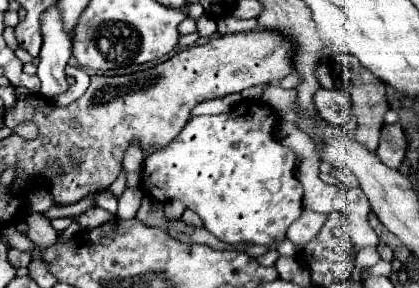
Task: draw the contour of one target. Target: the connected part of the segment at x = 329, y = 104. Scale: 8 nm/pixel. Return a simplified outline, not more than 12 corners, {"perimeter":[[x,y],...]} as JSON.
{"perimeter":[[319,88],[313,102],[329,124],[341,124],[351,114],[343,90]]}

